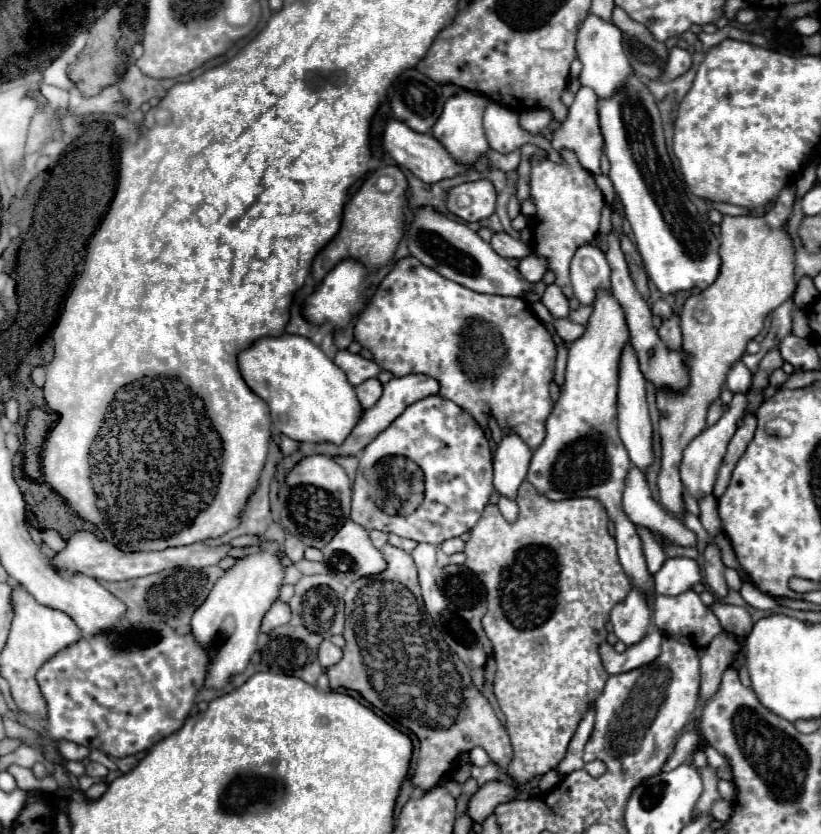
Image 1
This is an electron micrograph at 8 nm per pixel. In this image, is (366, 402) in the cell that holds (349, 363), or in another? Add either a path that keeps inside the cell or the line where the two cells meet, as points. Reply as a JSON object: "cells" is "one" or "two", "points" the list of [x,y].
{"cells":"two","points":[[355,387],[365,382],[365,380],[370,380],[371,378],[378,378]]}

